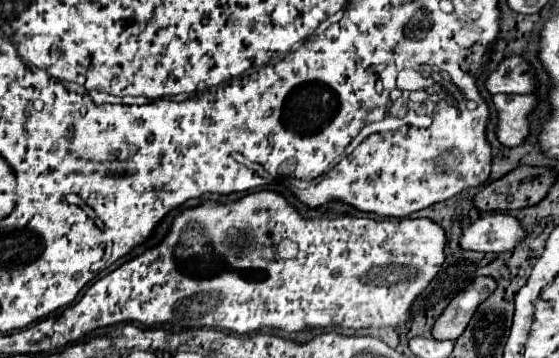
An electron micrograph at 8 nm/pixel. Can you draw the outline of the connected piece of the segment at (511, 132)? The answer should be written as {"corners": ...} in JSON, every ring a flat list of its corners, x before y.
{"corners":[[494,94,492,96,498,124,496,138,504,146,518,146,528,134,528,114,536,106,532,94]]}

